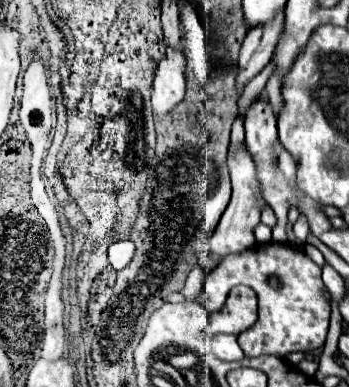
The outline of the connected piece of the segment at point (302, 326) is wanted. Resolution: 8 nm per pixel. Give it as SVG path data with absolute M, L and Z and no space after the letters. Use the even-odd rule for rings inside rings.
M278 244L254 246L248 252L234 252L226 256L226 296L238 284L254 288L258 296L258 320L238 336L238 344L246 356L274 354L284 358L292 352L310 352L324 346L330 306L322 296L324 284L320 268L308 260L306 254L298 254L290 246ZM270 276L278 276L282 280L282 288L270 288Z

